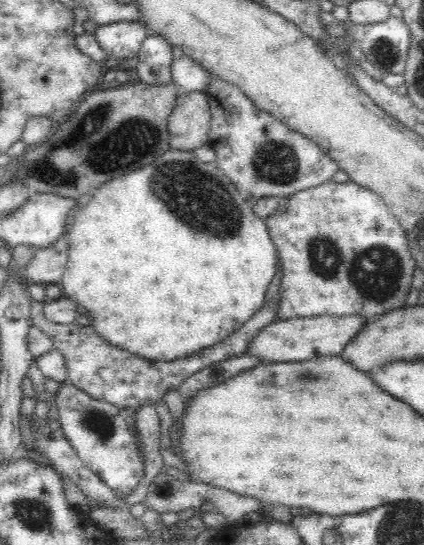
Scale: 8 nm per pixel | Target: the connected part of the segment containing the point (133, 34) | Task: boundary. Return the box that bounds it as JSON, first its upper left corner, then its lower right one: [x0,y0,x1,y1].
[94,22,150,62]

